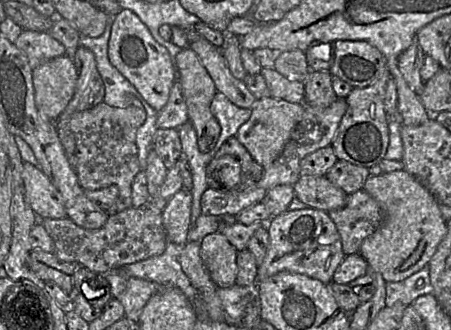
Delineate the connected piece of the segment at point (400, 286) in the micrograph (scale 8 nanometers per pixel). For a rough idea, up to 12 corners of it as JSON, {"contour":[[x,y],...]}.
{"contour":[[428,267],[387,283],[386,307],[432,295]]}

